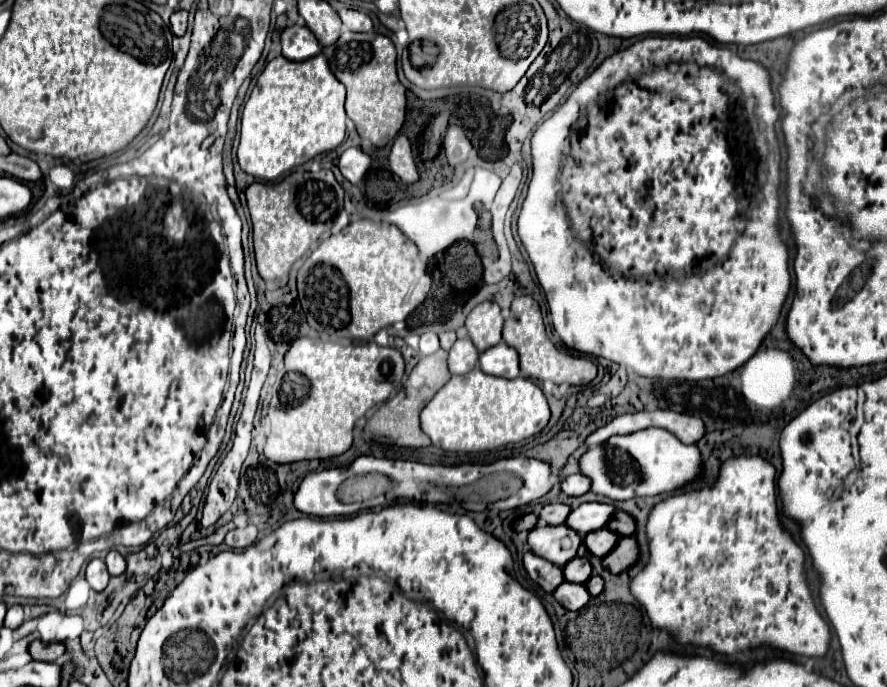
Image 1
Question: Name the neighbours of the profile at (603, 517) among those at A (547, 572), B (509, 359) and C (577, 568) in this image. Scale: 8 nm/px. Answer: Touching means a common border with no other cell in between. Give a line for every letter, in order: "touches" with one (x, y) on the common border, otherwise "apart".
A: apart
B: apart
C: apart

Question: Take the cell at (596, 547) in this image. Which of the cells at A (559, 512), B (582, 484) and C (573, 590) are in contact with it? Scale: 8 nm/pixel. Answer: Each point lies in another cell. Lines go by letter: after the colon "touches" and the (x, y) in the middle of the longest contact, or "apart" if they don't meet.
A: apart
B: apart
C: apart

